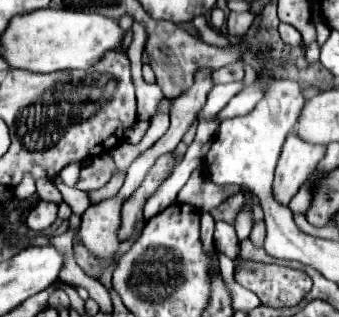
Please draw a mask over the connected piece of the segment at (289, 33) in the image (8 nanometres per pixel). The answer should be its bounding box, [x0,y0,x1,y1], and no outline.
[279,22,301,46]

